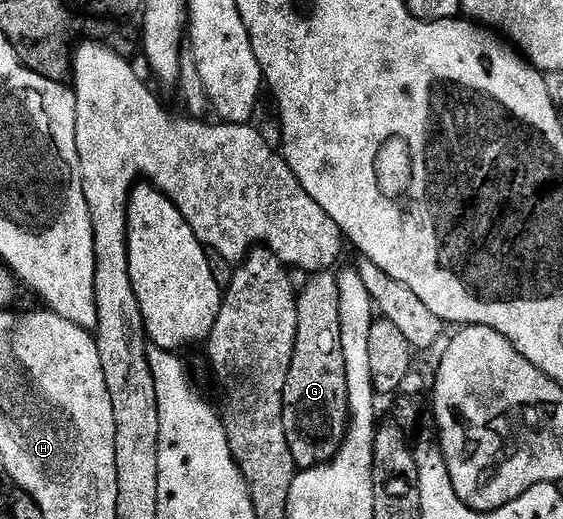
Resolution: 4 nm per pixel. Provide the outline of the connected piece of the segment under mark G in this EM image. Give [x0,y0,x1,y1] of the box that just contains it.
[282,271,348,467]

